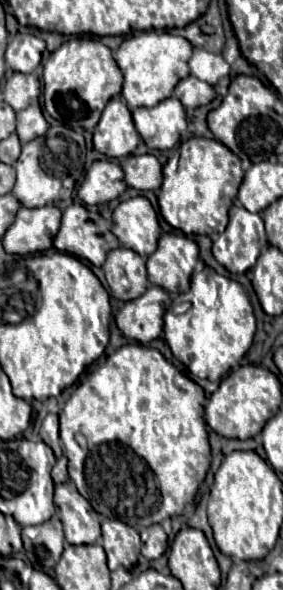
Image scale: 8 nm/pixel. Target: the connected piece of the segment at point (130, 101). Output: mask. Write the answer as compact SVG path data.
M139 33L135 37L125 39L121 47L115 51L115 61L125 77L123 97L127 105L131 109L155 107L159 101L171 97L175 83L189 75L187 61L191 57L191 51L193 47L185 37L171 35L171 33L161 33L161 35Z

